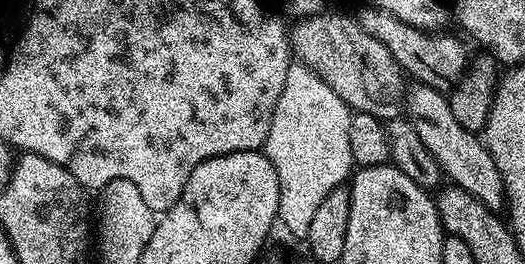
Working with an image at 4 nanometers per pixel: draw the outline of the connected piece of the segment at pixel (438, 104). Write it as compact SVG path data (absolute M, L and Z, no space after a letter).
M413 83L405 90L403 105L419 140L423 142L423 147L427 147L427 151L431 151L431 155L435 155L435 163L439 163L442 174L463 191L475 195L475 199L482 201L492 213L500 214L507 202L499 167L495 167L495 159L489 154L484 140L478 134L459 127L455 115L451 115L448 96L430 85Z

